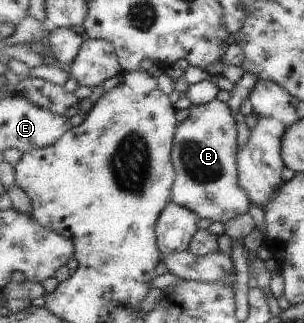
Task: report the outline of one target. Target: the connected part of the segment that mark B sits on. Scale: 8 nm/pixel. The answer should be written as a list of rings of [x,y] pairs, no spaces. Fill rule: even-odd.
[[[215,99],[206,105],[192,106],[188,117],[178,124],[173,143],[172,159],[177,171],[177,179],[173,185],[172,200],[178,205],[195,211],[201,218],[225,223],[233,217],[248,214],[251,199],[239,178],[238,127],[230,107]]]

